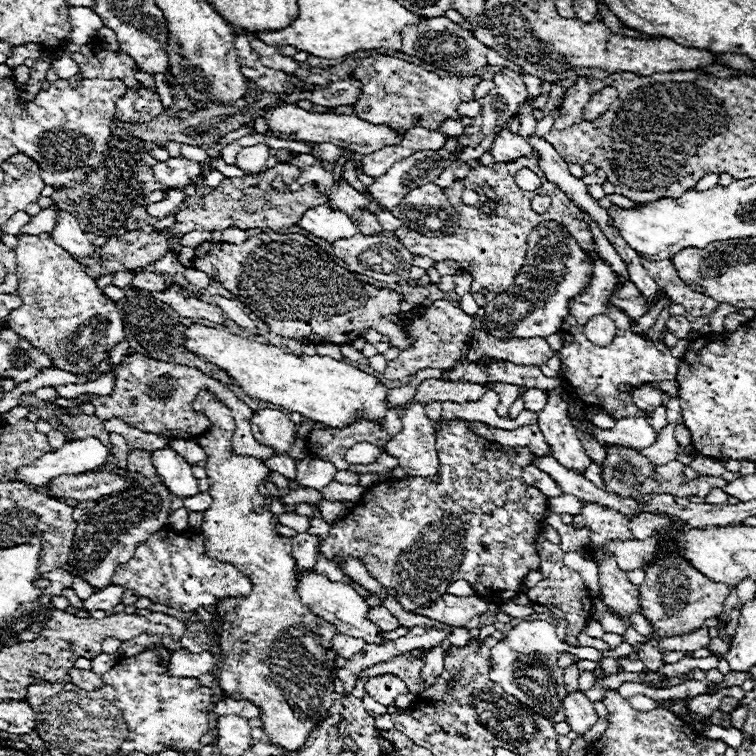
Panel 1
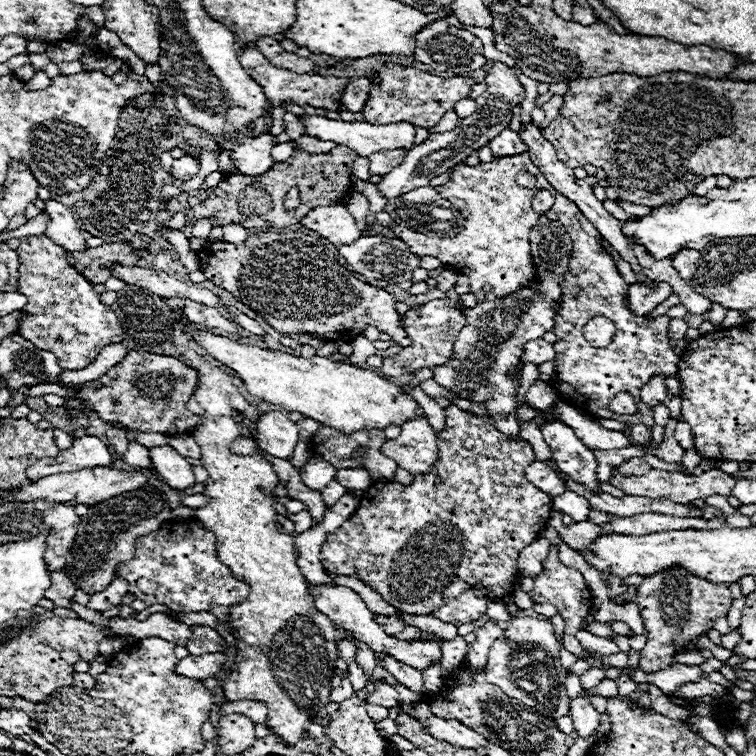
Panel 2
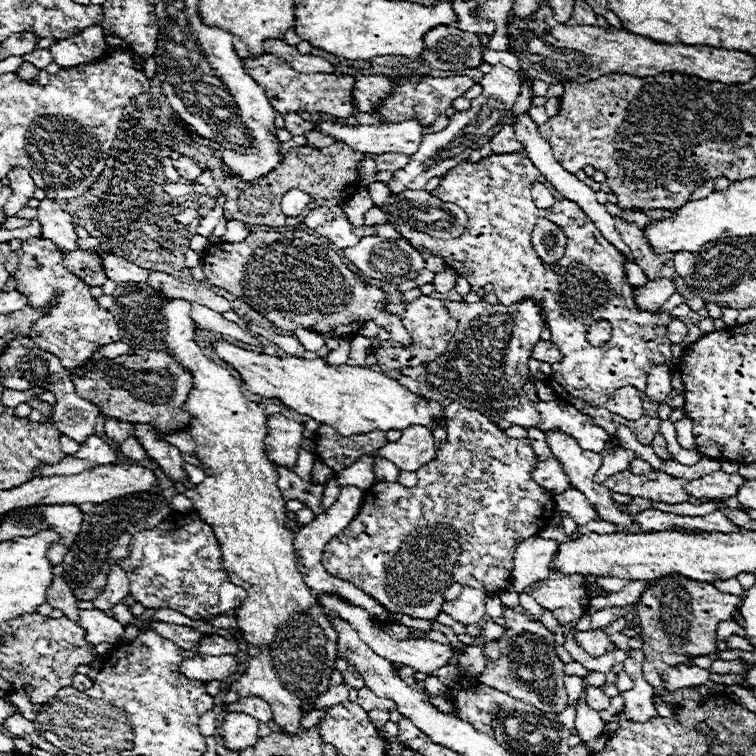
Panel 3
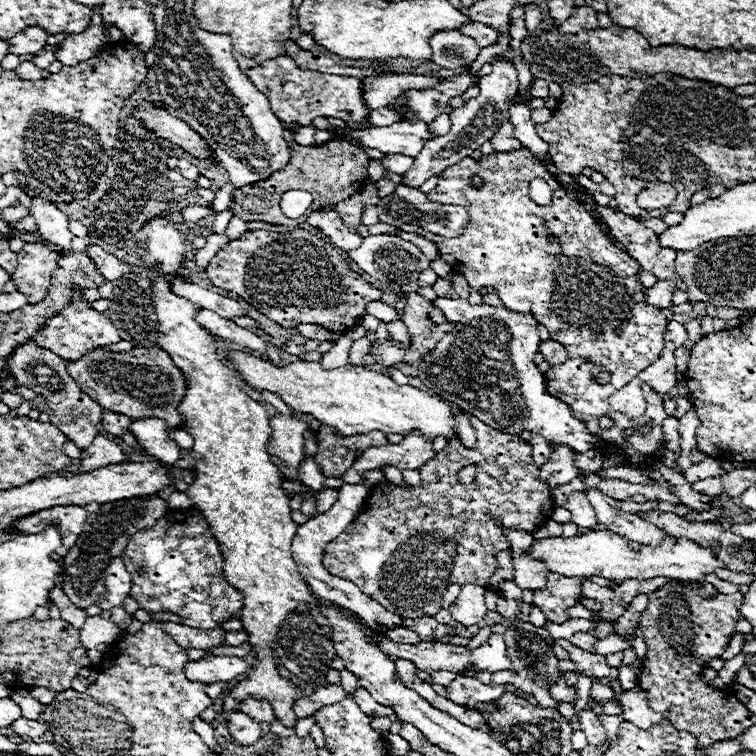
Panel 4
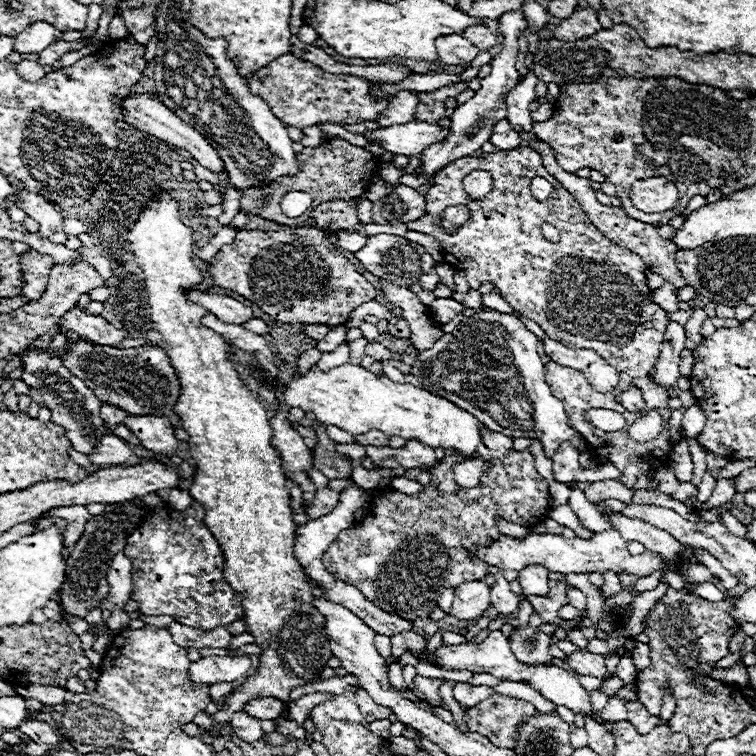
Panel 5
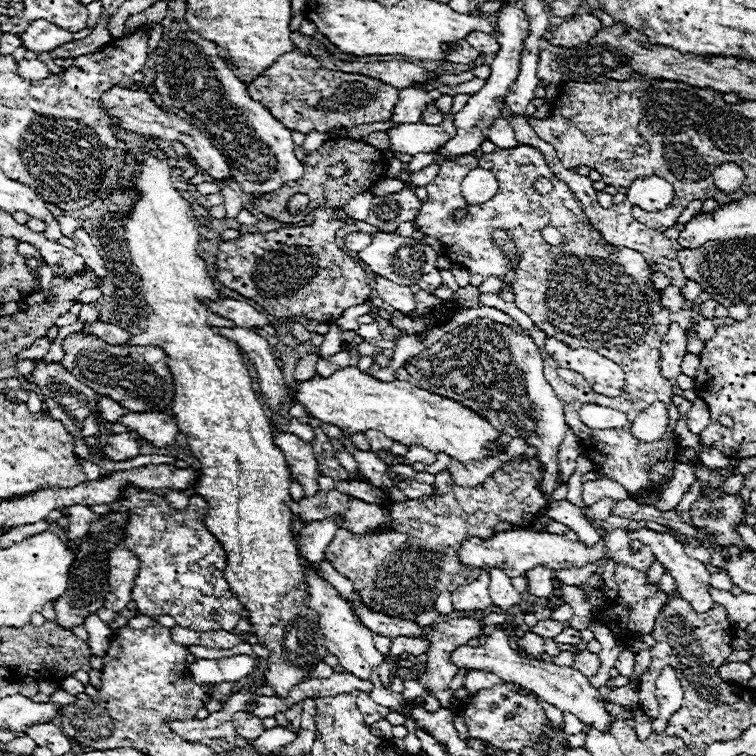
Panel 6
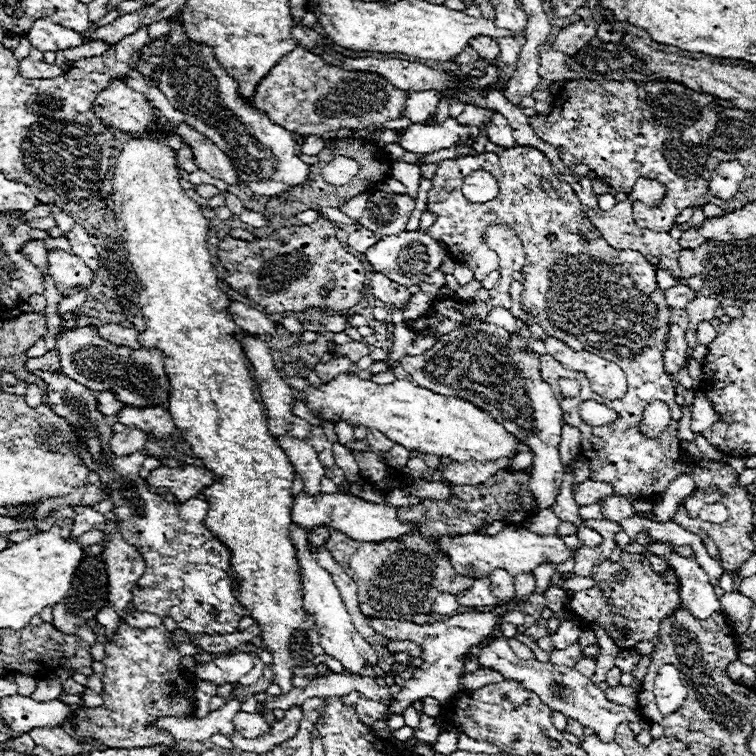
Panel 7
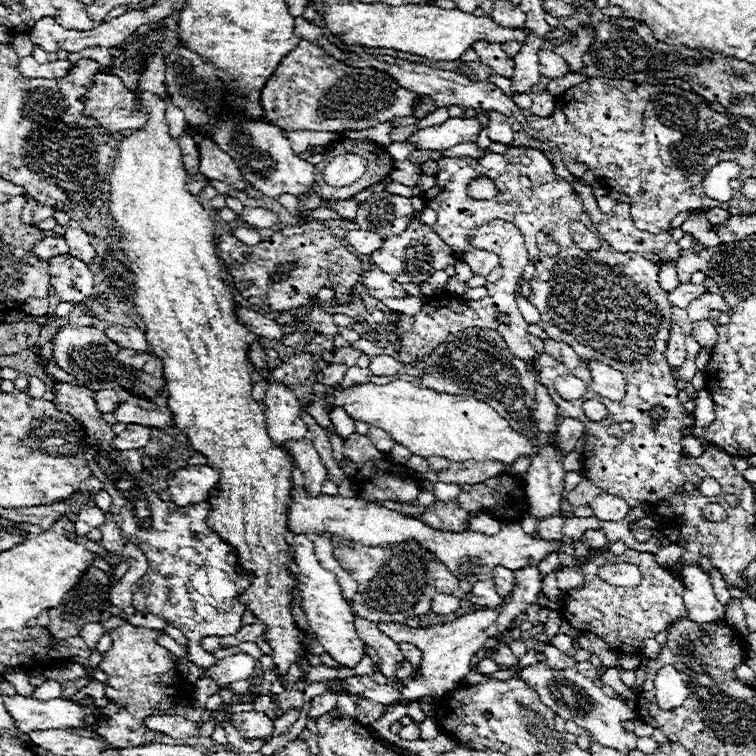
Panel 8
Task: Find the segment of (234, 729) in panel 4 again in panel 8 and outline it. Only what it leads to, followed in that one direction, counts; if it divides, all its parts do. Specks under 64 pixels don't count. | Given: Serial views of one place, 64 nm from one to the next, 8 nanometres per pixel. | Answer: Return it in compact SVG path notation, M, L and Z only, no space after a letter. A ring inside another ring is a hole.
M240 712L232 718L232 724L248 740L270 738L274 730L274 722L264 712Z

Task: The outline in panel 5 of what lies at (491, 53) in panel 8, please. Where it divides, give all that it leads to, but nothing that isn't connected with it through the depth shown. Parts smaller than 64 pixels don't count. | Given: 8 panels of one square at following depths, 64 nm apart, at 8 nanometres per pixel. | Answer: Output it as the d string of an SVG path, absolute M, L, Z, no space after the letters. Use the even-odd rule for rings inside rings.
M470 26L468 30L464 30L464 38L468 38L478 50L490 50L498 46L496 34L492 34L486 26Z

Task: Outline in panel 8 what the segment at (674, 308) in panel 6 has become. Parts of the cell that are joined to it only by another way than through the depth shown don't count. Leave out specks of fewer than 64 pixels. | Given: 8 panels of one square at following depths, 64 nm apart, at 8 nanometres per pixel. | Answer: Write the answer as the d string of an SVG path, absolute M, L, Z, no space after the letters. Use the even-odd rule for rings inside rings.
M680 284L674 292L668 294L668 300L672 306L678 306L678 308L686 308L692 300L700 298L700 294L706 292L706 286L704 284Z

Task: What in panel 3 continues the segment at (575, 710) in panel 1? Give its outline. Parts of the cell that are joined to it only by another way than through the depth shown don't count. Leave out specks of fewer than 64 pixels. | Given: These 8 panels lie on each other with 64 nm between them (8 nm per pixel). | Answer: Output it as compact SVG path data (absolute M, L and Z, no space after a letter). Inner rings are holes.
M580 702L576 704L576 732L584 742L596 740L604 732L604 722L598 716L596 710L592 710L588 704Z

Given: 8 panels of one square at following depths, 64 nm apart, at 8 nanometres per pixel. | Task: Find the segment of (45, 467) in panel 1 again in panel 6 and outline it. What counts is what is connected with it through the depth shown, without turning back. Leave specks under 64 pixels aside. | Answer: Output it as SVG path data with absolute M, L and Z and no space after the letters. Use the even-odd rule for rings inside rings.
M136 432L126 434L112 434L108 438L108 446L104 448L104 454L116 462L134 458L140 452L140 436Z

